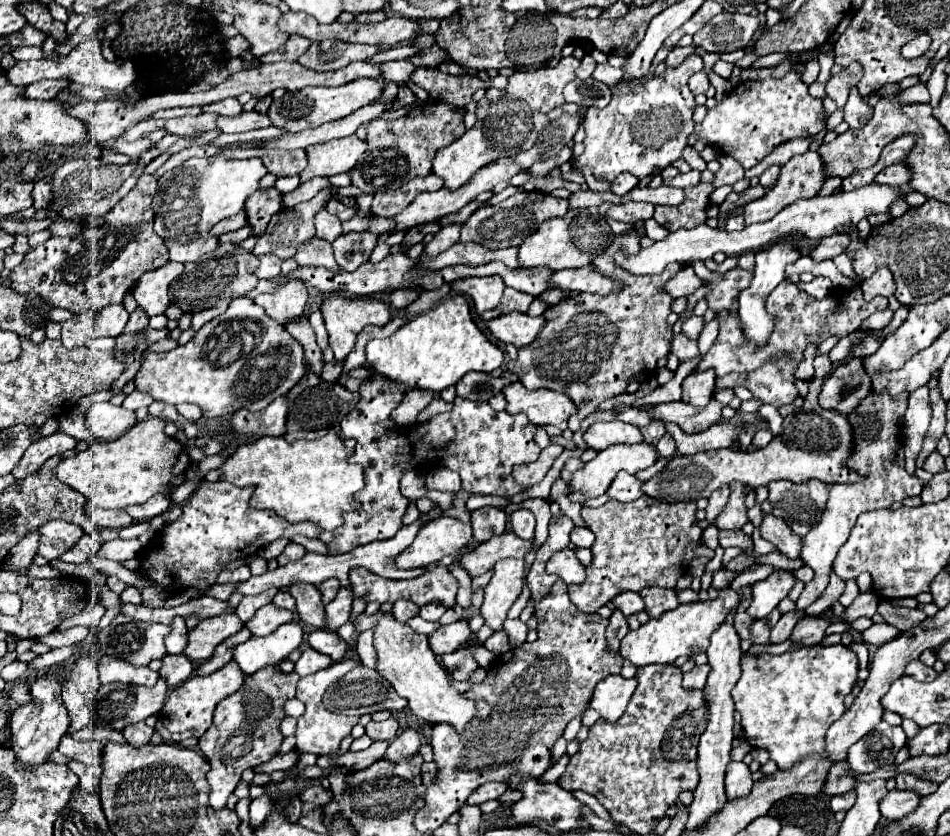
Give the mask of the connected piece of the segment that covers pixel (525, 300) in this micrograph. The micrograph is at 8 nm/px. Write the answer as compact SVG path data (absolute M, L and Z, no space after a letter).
M506 287L500 307L496 307L496 309L492 309L492 311L486 311L486 313L482 315L482 319L484 319L484 321L490 321L490 319L496 319L498 315L506 315L506 313L510 313L510 311L526 313L532 301L534 301L532 295L526 295L526 293L522 293L522 291L514 291L514 289L510 289L510 287Z

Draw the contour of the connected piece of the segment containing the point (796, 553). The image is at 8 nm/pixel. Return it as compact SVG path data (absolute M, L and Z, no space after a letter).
M772 513L764 515L764 521L760 525L760 535L766 541L774 543L778 547L778 551L784 553L788 559L798 559L800 557L802 537L794 535L794 531L790 531L790 527L784 519L778 519Z

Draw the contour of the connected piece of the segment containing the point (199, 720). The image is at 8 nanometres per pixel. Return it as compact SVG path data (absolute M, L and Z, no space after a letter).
M236 661L226 663L222 669L214 671L212 675L204 675L204 677L194 675L194 677L190 677L180 687L172 689L172 693L168 695L168 701L166 701L166 705L162 707L162 711L158 715L156 731L168 743L178 743L186 737L196 737L196 739L202 737L208 731L208 727L212 725L212 713L214 713L216 705L222 699L234 695L240 689L242 683L244 683L244 673L240 671Z

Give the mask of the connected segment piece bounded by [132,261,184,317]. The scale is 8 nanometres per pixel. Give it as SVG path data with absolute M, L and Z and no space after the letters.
M168 261L164 267L144 273L132 295L138 301L138 305L152 317L152 315L160 315L168 309L170 299L168 299L168 285L172 283L172 279L176 279L180 273L184 271L182 263L174 263Z

